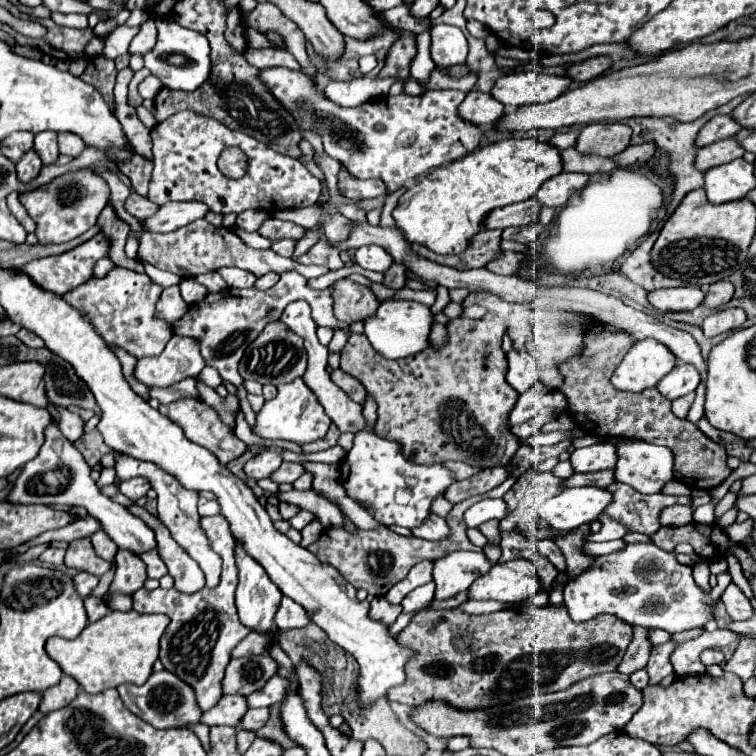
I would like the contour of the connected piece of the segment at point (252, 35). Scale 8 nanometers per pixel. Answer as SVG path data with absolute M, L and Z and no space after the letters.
M249 29L249 31L247 31L247 45L249 45L249 47L273 47L273 45L265 39L265 35L259 33L259 31L255 31L255 29Z

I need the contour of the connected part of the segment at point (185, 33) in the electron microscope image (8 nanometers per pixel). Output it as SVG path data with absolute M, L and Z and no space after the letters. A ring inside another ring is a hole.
M157 17L155 24L159 35L157 35L157 45L153 47L153 51L145 53L145 67L161 79L161 83L169 89L181 89L181 91L195 91L197 87L201 87L201 83L205 83L205 79L209 79L211 75L211 47L209 41L191 29L181 27L177 21L173 21L171 17ZM171 55L181 55L181 63L173 65L169 63Z

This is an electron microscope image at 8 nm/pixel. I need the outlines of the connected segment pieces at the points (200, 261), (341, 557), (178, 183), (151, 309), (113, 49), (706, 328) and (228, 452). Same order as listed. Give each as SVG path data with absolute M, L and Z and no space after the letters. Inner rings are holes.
M199 219L193 221L177 231L171 233L145 233L141 237L141 245L139 245L139 259L149 261L151 265L155 265L157 269L165 269L171 271L179 277L197 277L201 273L209 273L209 271L217 271L219 267L241 267L247 269L251 273L255 273L257 277L275 271L275 273L285 273L285 271L297 271L307 279L317 278L329 272L325 266L303 265L277 255L271 249L253 249L247 247L233 229L217 229L213 227L209 221Z
M482 495L473 496L457 505L461 505L461 509L451 509L449 515L445 517L449 523L449 539L441 539L441 541L427 541L427 539L419 539L419 537L403 537L393 533L389 527L385 527L383 523L379 523L377 529L371 531L363 531L359 527L353 527L351 531L345 527L339 529L325 529L321 533L321 537L309 547L309 551L313 555L317 555L317 559L321 559L323 563L329 563L331 567L335 567L353 587L357 589L365 589L369 595L385 595L397 581L405 579L409 569L419 563L421 559L439 559L445 557L447 553L457 550L482 551L481 548L471 545L471 541L465 535L465 523L461 519L461 515L465 513L465 507L471 507L475 503L482 500Z
M179 111L175 115L171 115L169 119L157 123L151 129L151 137L153 137L155 167L153 167L147 197L157 205L165 205L169 201L197 199L197 201L207 203L211 207L211 211L215 211L215 213L241 213L245 209L271 209L271 213L273 213L279 209L309 207L309 205L315 205L315 201L319 199L319 193L321 193L319 179L315 175L311 175L311 171L307 167L303 167L297 159L293 159L289 155L281 155L281 153L273 151L269 145L265 145L241 131L233 131L215 119L201 117L193 111ZM225 147L241 147L241 151L245 151L247 169L241 179L225 179L225 175L221 175L221 169L217 167L217 159L221 157L221 151L225 151Z
M115 267L111 269L105 277L91 277L89 281L81 283L81 287L75 287L73 291L69 291L69 295L65 295L65 299L77 307L81 313L85 313L91 323L95 325L95 331L109 343L115 347L125 349L129 355L133 355L135 359L143 359L145 355L161 355L161 351L165 349L167 341L171 339L173 331L171 327L159 327L159 321L153 319L155 313L155 303L159 301L161 295L161 287L155 285L145 273L133 273L131 269L123 269L123 267Z
M119 25L119 27L111 33L111 35L115 35L115 41L113 41L113 39L107 39L103 53L107 53L107 57L113 57L113 59L117 59L119 55L125 55L125 53L127 53L127 47L129 47L129 43L131 43L131 39L135 37L137 31L139 31L139 27Z
M729 307L729 309L721 309L721 311L713 313L713 315L709 315L703 321L701 329L703 329L705 337L717 337L721 333L727 333L727 331L743 327L745 321L747 321L745 311L741 311L737 307Z
M197 397L179 399L177 403L169 403L169 405L159 405L159 411L161 411L161 415L173 419L173 423L177 423L183 429L183 433L189 441L193 441L193 443L205 447L207 451L211 451L213 455L217 455L217 459L223 465L227 465L229 461L233 461L235 457L245 453L245 443L241 439L237 439L227 425L221 423L219 415L205 401L201 401Z

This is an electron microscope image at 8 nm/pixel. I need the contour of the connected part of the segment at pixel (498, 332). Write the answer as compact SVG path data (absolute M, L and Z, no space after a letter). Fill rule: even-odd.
M489 313L485 315L483 319L471 320L471 319L453 319L447 323L447 343L437 349L435 345L429 343L429 347L425 351L421 351L421 355L411 355L409 359L397 359L397 361L391 361L391 359L385 359L381 355L377 355L377 351L373 351L369 339L365 339L365 333L351 333L351 337L347 339L343 351L341 351L341 369L357 379L361 379L361 383L365 385L367 393L375 399L377 403L377 425L375 425L375 433L381 435L383 439L393 439L395 443L401 443L401 451L405 451L405 455L409 455L409 459L417 459L419 463L443 463L447 459L451 461L463 461L463 463L469 463L471 467L479 467L479 469L489 469L489 467L497 467L497 463L509 463L509 459L513 459L515 451L519 449L519 439L513 435L511 431L511 425L509 425L509 413L511 409L515 407L517 403L517 397L519 393L507 383L505 375L507 375L507 357L505 357L505 351L501 348L501 339L505 332L505 325L503 321Z

